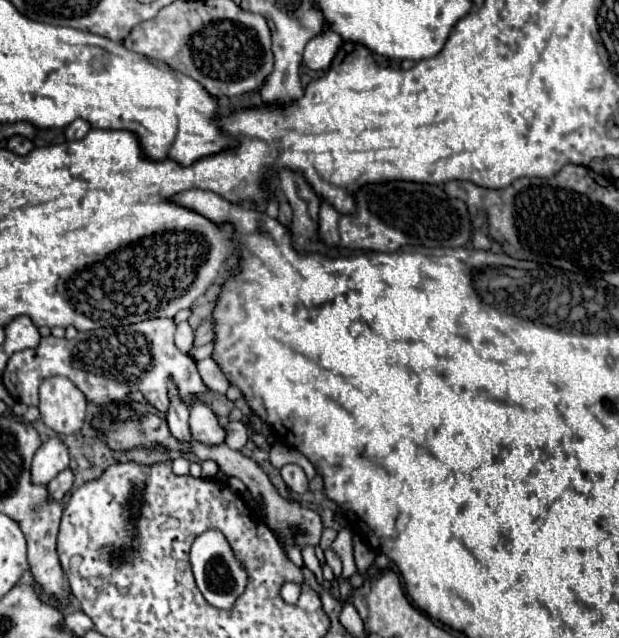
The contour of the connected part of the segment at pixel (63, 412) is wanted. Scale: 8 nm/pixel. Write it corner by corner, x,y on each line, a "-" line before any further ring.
54,376
40,386
40,416
58,434
76,434
86,420
84,394
64,376

